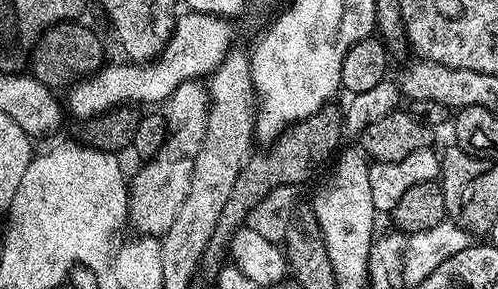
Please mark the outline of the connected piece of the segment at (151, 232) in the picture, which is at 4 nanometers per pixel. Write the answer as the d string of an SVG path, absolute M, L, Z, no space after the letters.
M200 78L188 79L169 94L167 108L169 135L163 141L163 149L155 157L142 162L141 168L128 180L128 222L145 237L160 237L171 229L171 221L179 214L187 189L191 189L191 173L195 169L195 157L203 149L203 137L207 133L209 93Z

